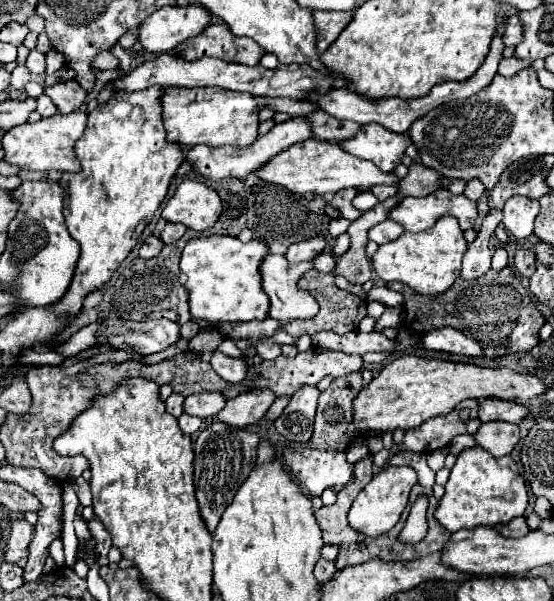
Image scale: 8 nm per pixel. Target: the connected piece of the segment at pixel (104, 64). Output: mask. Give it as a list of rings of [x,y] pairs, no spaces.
[[[103,51],[93,60],[93,67],[99,70],[113,70],[120,64],[120,61],[111,53],[111,51]]]

